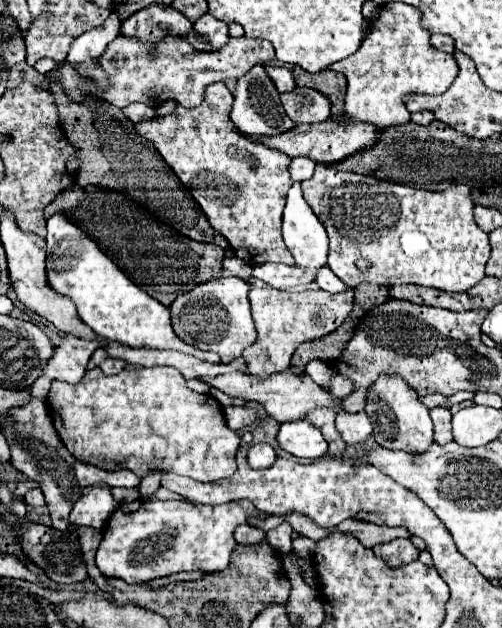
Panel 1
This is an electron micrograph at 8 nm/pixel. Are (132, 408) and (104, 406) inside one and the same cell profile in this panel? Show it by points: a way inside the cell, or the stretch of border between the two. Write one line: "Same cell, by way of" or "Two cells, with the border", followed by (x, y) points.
Same cell, by way of (118, 410)

